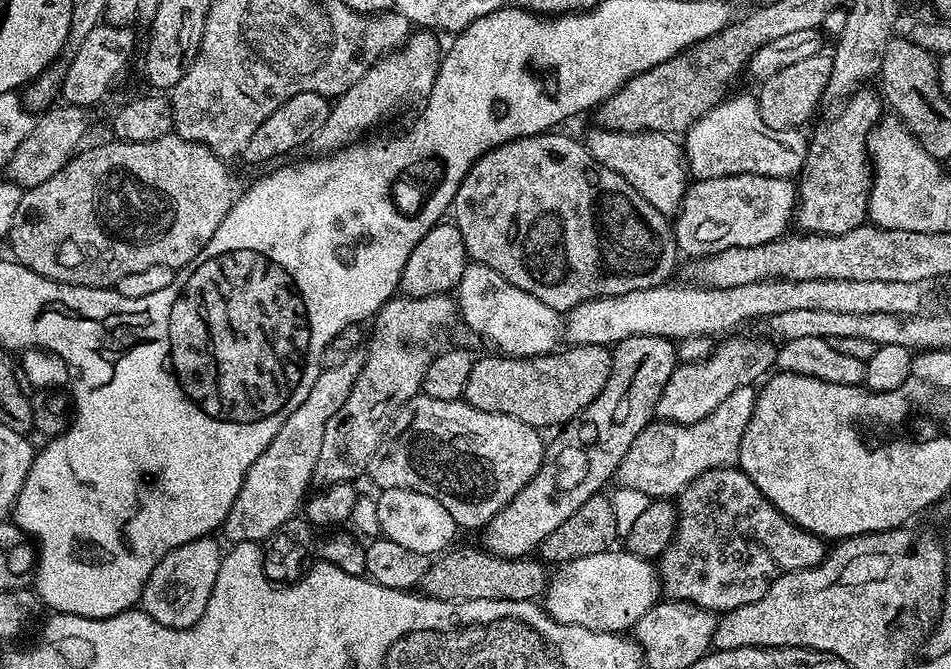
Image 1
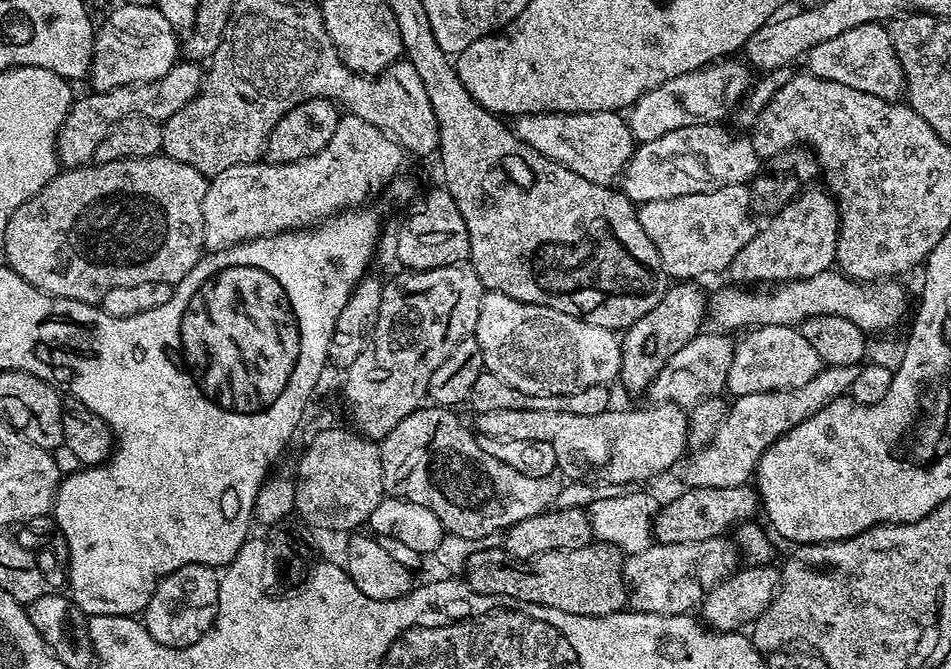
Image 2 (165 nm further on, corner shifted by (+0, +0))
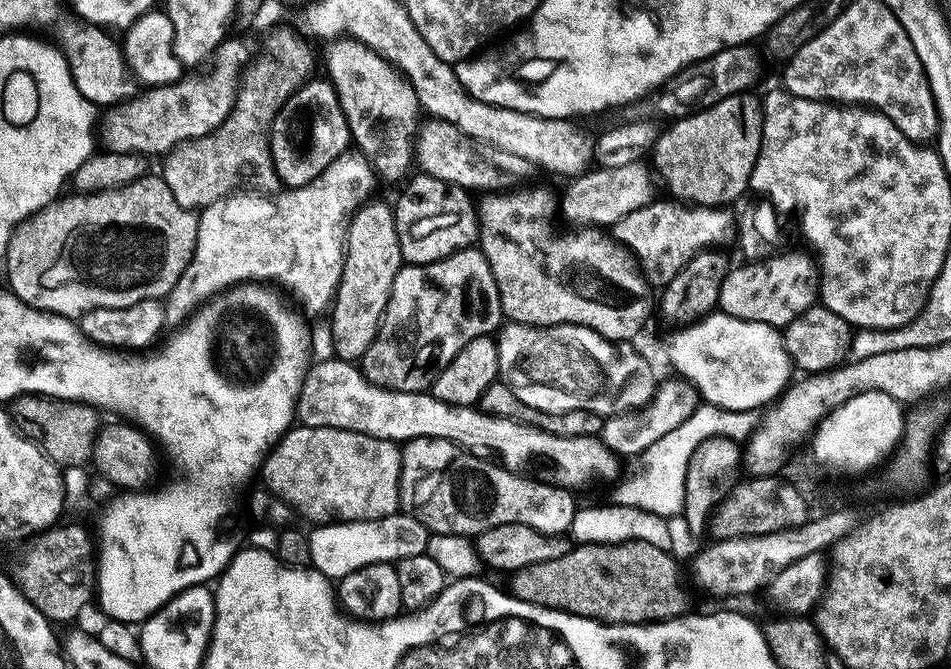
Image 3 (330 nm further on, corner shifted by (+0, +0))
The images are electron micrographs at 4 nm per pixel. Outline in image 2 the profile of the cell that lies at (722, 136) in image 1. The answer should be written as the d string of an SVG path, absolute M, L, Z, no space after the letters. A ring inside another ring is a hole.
M723 123L687 126L685 129L673 130L654 141L641 143L633 151L622 173L624 195L629 196L632 203L639 206L646 202L678 198L695 192L709 192L711 188L721 188L727 184L748 184L755 180L762 168L762 157L758 155L747 135L731 136L724 127Z

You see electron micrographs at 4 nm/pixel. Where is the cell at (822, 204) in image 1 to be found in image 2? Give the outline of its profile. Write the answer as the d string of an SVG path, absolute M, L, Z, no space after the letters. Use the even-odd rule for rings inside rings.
M808 186L797 193L779 213L767 221L765 228L761 227L755 236L734 254L728 264L726 276L736 286L752 286L755 280L761 280L761 285L775 286L789 280L805 280L814 274L829 271L837 263L836 243L840 233L840 211L836 209L836 201L827 187Z

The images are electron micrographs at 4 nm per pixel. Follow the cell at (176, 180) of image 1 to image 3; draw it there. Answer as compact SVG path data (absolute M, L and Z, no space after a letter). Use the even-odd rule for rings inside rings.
M145 174L140 179L130 182L121 188L111 188L101 192L89 192L87 194L71 194L65 198L57 198L45 205L43 209L34 213L29 219L21 222L12 232L8 243L8 284L13 296L17 296L23 304L30 308L37 308L40 312L51 312L53 316L67 316L79 318L90 310L99 308L121 308L122 306L134 306L134 302L154 300L167 297L168 291L176 284L176 279L184 273L193 252L196 250L196 221L197 213L190 208L178 206L174 202L174 194L170 194L170 186L159 176Z

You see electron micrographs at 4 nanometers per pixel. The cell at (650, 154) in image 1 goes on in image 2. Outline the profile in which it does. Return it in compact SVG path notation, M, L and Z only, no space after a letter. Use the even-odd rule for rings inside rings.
M619 111L614 112L527 112L524 116L515 117L510 127L516 137L528 146L534 146L538 154L546 154L554 162L564 164L574 174L582 174L595 184L611 185L612 179L619 177L628 164L634 151L634 139L628 126L628 121Z

